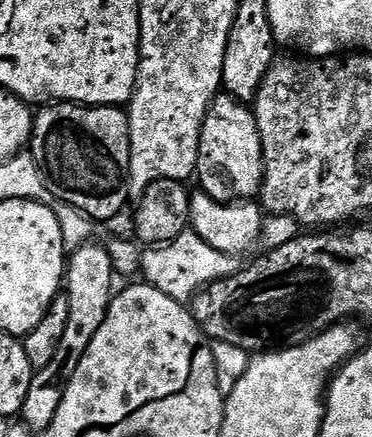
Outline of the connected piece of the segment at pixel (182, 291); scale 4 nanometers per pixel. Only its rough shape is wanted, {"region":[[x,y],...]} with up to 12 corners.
{"region":[[193,230],[142,248],[141,279],[189,305],[239,270]]}

